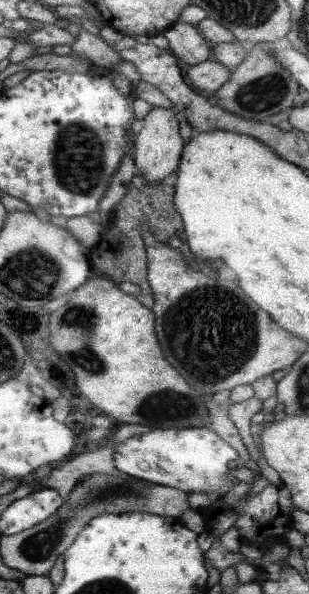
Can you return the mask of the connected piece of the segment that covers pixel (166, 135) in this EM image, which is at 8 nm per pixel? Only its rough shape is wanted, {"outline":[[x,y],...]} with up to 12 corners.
{"outline":[[151,106],[132,142],[148,184],[177,169],[184,148],[172,109]]}

